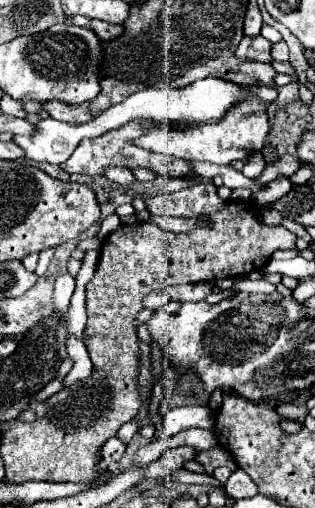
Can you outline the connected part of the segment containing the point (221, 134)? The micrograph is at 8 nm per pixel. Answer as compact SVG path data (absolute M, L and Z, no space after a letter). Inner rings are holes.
M250 101L248 105L238 105L236 109L232 109L232 113L218 123L194 125L192 129L186 129L186 131L154 129L146 137L136 139L136 145L142 145L148 151L174 155L186 161L208 161L216 165L230 165L232 161L238 161L238 159L244 161L250 153L260 151L264 147L266 135L270 131L266 109L268 105L264 101Z

